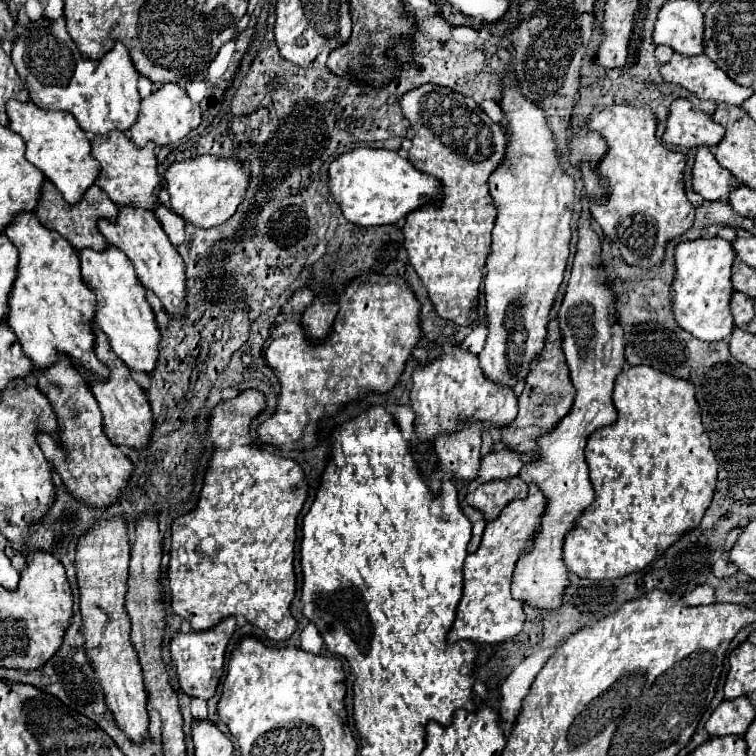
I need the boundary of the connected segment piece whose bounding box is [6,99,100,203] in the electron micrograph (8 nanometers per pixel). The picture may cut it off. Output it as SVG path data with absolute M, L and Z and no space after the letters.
M10 99L6 103L6 113L10 121L10 129L18 133L26 143L26 157L56 185L62 197L68 203L78 203L84 191L98 177L98 161L90 155L90 141L80 125L70 117L70 113L54 113L38 109L32 101L16 101Z

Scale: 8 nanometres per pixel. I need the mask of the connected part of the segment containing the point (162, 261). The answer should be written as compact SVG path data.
M124 205L124 207L120 207L118 217L114 221L104 219L104 217L98 219L98 229L106 237L108 243L116 245L118 249L122 249L128 255L140 283L144 283L144 287L148 287L156 293L156 297L162 301L164 309L170 315L178 317L178 315L186 313L184 263L182 263L182 257L178 255L176 247L170 243L168 235L164 233L162 225L156 221L152 211Z

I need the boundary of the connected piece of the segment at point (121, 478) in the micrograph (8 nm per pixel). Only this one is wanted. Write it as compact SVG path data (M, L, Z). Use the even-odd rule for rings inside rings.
M58 355L58 361L46 369L30 371L30 377L36 379L38 389L48 397L58 417L56 435L38 433L38 445L44 457L54 463L62 483L72 491L74 497L96 507L114 503L132 473L132 461L126 457L122 447L114 445L106 437L102 425L102 411L88 383L82 379L76 367L72 367L66 355Z

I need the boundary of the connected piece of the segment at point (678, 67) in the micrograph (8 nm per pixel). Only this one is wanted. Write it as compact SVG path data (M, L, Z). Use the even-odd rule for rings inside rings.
M674 53L672 59L668 63L664 63L660 67L662 77L666 77L666 81L674 83L674 85L682 85L684 89L688 89L690 93L694 93L698 99L710 99L710 101L722 101L722 103L730 103L730 105L740 105L742 101L746 101L750 97L750 93L754 93L750 87L742 87L738 83L734 83L718 65L714 65L714 61L710 61L706 55L680 55Z

